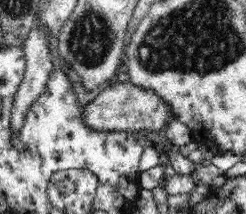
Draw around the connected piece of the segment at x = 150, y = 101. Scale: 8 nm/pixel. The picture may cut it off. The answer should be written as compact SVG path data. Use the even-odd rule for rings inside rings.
M131 82L110 83L102 86L99 94L82 107L81 121L91 131L158 131L170 117L169 108L153 93Z

